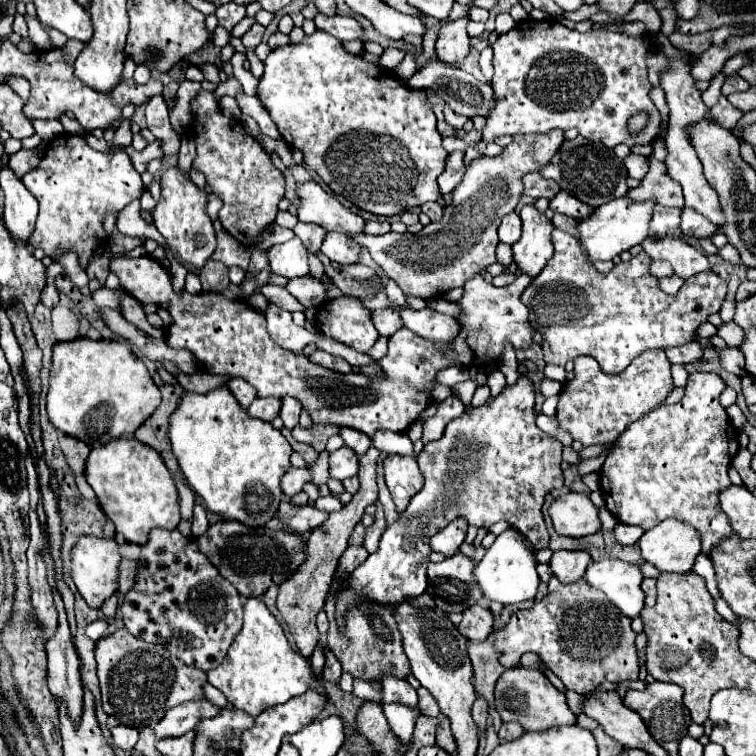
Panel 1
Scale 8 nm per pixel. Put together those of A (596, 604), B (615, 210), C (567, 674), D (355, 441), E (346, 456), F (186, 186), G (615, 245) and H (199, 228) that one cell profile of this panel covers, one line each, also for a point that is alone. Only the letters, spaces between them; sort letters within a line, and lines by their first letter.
A C
B G
D
E
F H

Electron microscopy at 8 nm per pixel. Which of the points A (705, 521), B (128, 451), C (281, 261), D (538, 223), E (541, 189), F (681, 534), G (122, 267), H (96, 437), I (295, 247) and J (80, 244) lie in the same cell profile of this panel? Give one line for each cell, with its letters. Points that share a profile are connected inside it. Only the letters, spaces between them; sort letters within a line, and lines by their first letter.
A
B
C I
D
E
F
G
H
J

